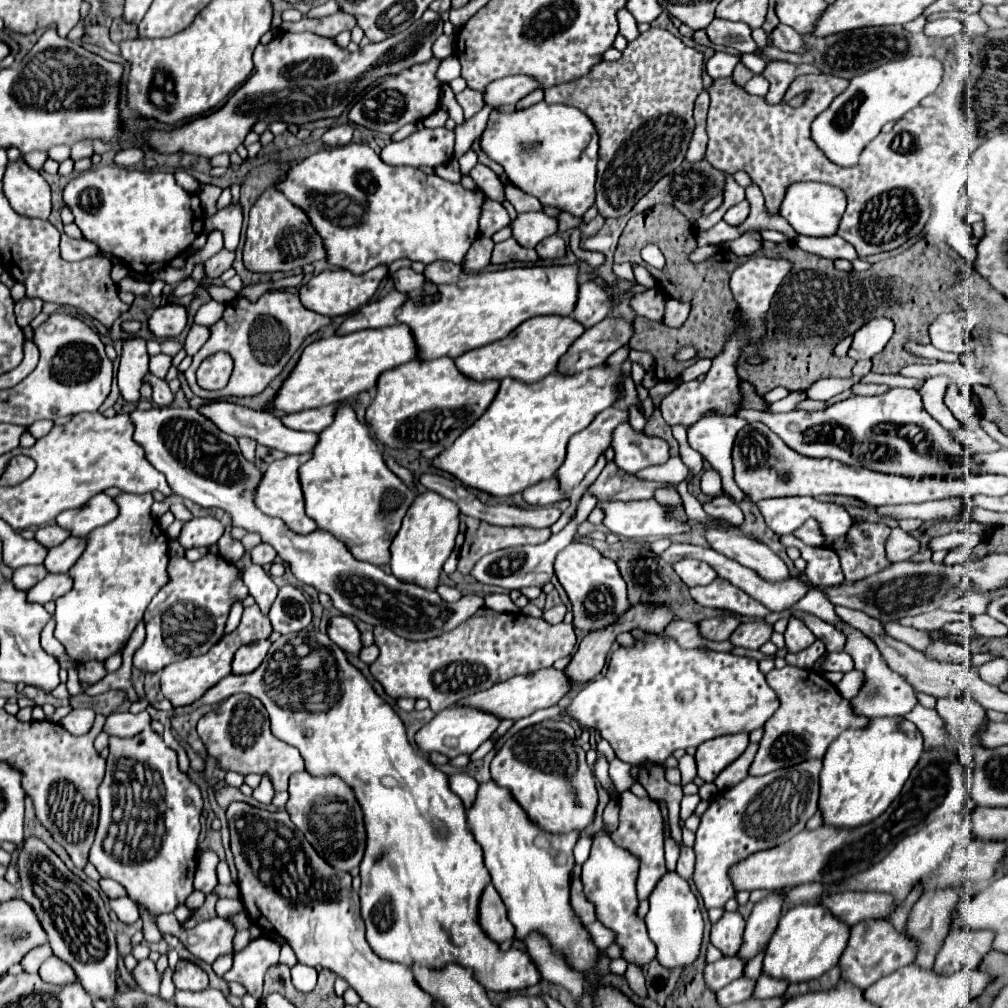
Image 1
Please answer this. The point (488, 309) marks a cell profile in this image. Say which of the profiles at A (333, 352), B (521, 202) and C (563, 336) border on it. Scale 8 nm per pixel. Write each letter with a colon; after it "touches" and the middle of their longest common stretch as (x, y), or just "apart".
A: touches (413, 336)
B: apart
C: touches (513, 330)

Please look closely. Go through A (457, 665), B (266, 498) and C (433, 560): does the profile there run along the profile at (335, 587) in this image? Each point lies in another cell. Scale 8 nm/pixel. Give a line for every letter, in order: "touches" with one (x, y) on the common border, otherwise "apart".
A: touches (429, 638)
B: touches (276, 516)
C: touches (412, 582)

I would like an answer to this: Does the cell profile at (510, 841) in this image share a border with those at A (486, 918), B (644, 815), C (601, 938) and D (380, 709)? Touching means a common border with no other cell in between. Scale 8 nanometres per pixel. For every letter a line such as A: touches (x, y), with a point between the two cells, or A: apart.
A: touches (505, 907)
B: apart
C: touches (591, 939)
D: touches (478, 844)

